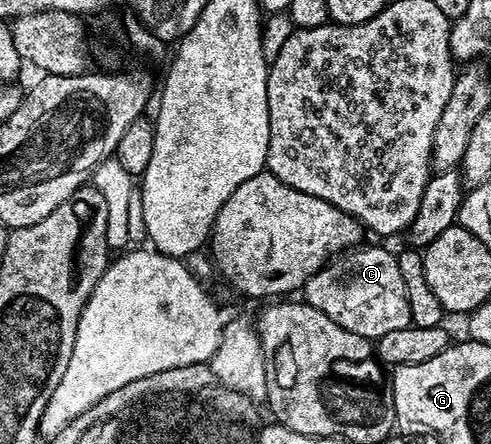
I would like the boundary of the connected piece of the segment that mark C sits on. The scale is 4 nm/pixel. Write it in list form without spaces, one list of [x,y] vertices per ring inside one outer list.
[[[361,245],[327,263],[314,277],[310,277],[302,288],[303,298],[314,309],[326,313],[330,321],[358,333],[362,338],[375,341],[394,329],[406,329],[412,326],[410,301],[406,297],[406,285],[402,285],[402,273],[398,269],[398,258],[384,247]]]

